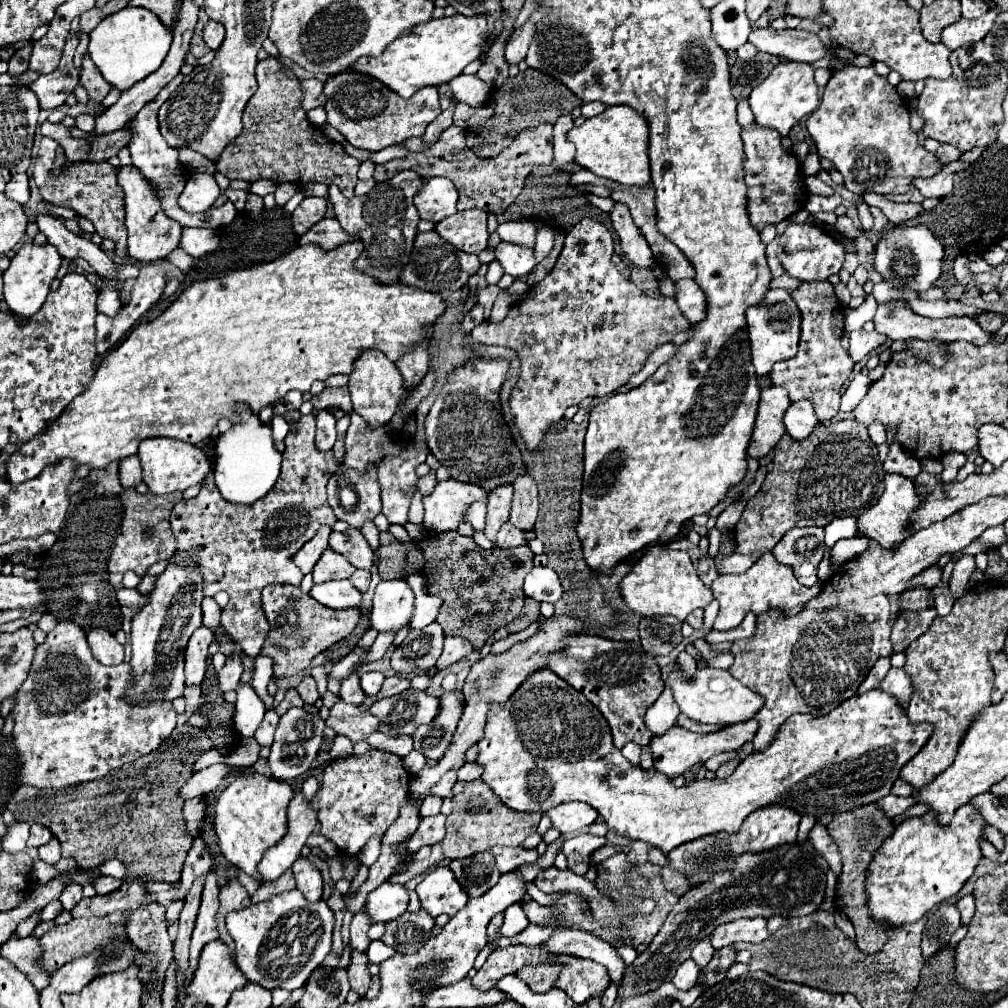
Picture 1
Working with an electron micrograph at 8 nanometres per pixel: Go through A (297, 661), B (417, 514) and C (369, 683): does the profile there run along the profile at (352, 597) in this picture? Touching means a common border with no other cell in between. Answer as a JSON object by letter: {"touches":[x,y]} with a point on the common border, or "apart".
{"A":{"touches":[328,607]},"B":"apart","C":"apart"}

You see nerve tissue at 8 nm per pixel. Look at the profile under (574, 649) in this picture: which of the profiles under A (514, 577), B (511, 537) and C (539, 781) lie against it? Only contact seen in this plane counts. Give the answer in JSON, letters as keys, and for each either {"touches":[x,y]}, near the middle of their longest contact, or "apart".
{"A":"apart","B":"apart","C":{"touches":[589,701]}}

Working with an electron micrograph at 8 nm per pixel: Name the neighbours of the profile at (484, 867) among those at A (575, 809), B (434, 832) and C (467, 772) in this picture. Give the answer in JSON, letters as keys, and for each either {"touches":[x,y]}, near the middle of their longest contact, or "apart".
{"A":"apart","B":"apart","C":"apart"}

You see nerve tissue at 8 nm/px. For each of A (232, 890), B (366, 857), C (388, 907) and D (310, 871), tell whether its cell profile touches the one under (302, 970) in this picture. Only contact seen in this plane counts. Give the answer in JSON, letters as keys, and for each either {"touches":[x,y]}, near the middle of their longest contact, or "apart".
{"A":{"touches":[227,928]},"B":"apart","C":"apart","D":{"touches":[305,897]}}

